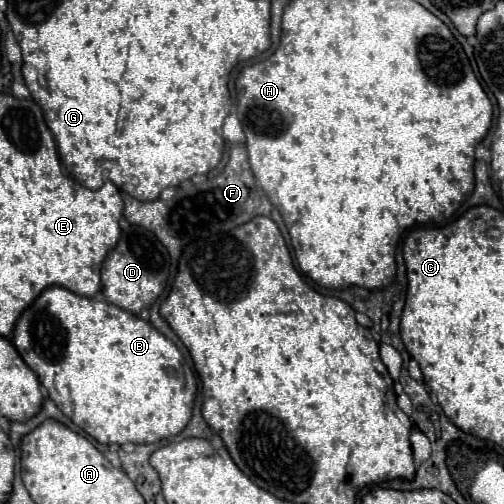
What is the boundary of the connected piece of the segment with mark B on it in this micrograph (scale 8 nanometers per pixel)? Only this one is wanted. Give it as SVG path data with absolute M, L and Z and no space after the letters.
M50 286L22 312L12 342L24 362L34 370L40 384L48 390L50 400L100 444L160 442L180 434L192 418L196 390L184 390L182 354L176 344L150 322L102 298L82 298L66 288Z

